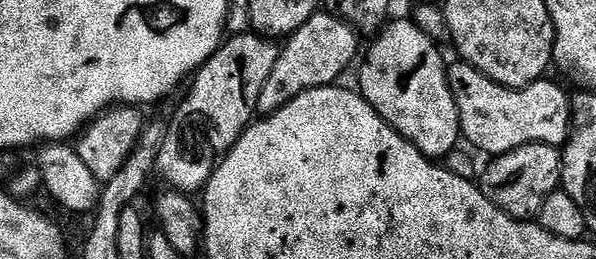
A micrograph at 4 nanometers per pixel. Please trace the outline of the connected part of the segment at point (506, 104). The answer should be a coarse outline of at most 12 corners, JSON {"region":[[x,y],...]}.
{"region":[[449,64],[465,142],[486,157],[561,148],[572,99],[558,83],[513,91]]}

